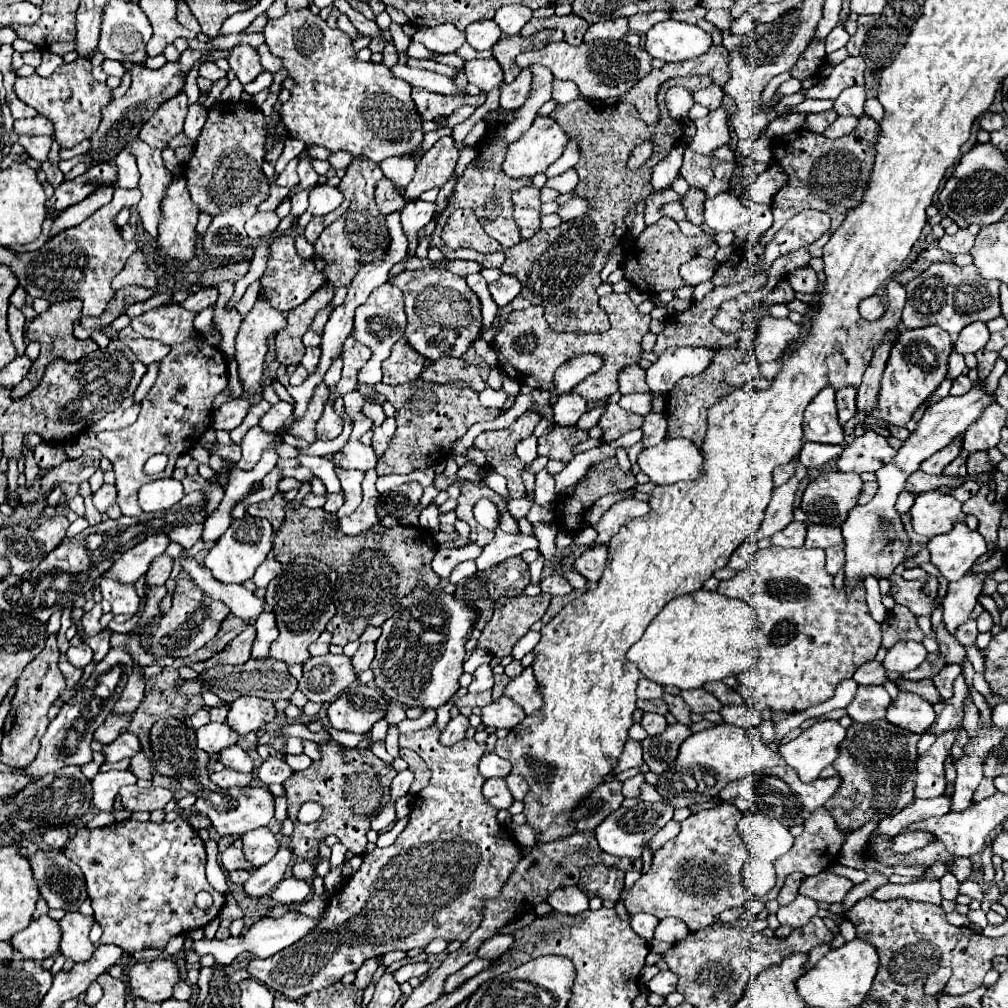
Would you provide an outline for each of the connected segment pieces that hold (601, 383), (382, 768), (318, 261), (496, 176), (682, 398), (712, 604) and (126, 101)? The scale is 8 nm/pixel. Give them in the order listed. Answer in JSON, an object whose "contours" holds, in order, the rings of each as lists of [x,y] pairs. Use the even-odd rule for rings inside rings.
{"contours":[[[[611,293],[607,297],[601,297],[599,303],[605,303],[605,313],[611,323],[609,331],[605,331],[605,333],[583,333],[583,331],[559,333],[559,331],[553,331],[547,325],[541,307],[527,307],[523,311],[511,311],[507,315],[507,321],[499,327],[499,331],[491,343],[493,349],[497,351],[499,369],[505,375],[509,375],[513,381],[517,381],[519,385],[537,387],[537,389],[553,389],[553,375],[559,369],[559,365],[563,365],[569,359],[583,355],[583,353],[601,353],[605,359],[603,367],[597,373],[589,375],[573,391],[579,393],[581,397],[585,397],[589,403],[611,397],[617,391],[619,369],[633,365],[633,363],[637,365],[637,361],[641,357],[641,339],[649,331],[651,317],[641,315],[627,295]]],[[[337,741],[321,745],[321,759],[311,763],[309,769],[293,773],[283,783],[287,793],[287,815],[295,825],[291,833],[291,851],[295,857],[313,861],[317,857],[319,841],[327,835],[337,835],[351,853],[361,855],[367,845],[365,833],[369,831],[369,819],[363,817],[363,813],[355,813],[355,801],[347,797],[347,781],[351,781],[351,777],[375,777],[375,781],[391,781],[395,775],[397,771],[375,757],[369,749],[341,749]],[[305,801],[317,801],[323,805],[323,815],[309,825],[297,821],[297,811]]],[[[363,159],[363,161],[353,161],[345,169],[345,175],[339,183],[339,191],[345,195],[345,199],[349,199],[351,205],[335,223],[323,229],[323,233],[315,243],[315,255],[313,255],[315,267],[327,277],[327,281],[335,289],[343,285],[347,287],[355,277],[355,273],[363,267],[359,265],[359,261],[363,263],[371,261],[371,257],[383,253],[383,249],[387,249],[387,241],[391,241],[391,237],[387,237],[385,217],[379,213],[377,203],[373,199],[375,185],[379,183],[381,177],[383,177],[381,167],[369,159]]],[[[499,145],[499,149],[495,149],[495,157],[491,157],[491,161],[487,161],[487,165],[483,165],[483,169],[475,169],[475,161],[469,163],[467,171],[465,171],[463,177],[457,181],[453,201],[451,201],[451,205],[441,213],[441,217],[439,217],[439,221],[437,221],[437,227],[435,227],[435,233],[431,235],[431,247],[439,247],[439,249],[443,251],[443,255],[445,255],[445,259],[477,261],[477,263],[483,265],[483,267],[501,267],[501,263],[503,263],[503,259],[501,259],[501,257],[497,259],[495,253],[487,253],[487,255],[483,255],[483,253],[465,255],[463,249],[451,251],[451,249],[447,249],[447,247],[443,245],[443,241],[441,241],[441,229],[445,227],[449,215],[451,215],[455,209],[459,209],[459,207],[471,207],[471,209],[475,211],[479,223],[481,223],[483,229],[487,231],[487,235],[493,237],[493,239],[497,239],[503,249],[513,247],[513,245],[517,245],[517,243],[521,241],[519,227],[517,227],[517,225],[513,223],[513,219],[511,219],[511,193],[515,193],[515,189],[519,189],[519,187],[523,187],[523,185],[531,185],[531,181],[527,179],[527,181],[523,183],[523,179],[511,179],[511,177],[507,177],[507,175],[503,173],[503,169],[501,169],[501,155],[505,155],[505,151],[507,151],[507,145]]],[[[737,347],[717,349],[705,371],[693,377],[683,377],[675,385],[675,389],[667,393],[667,403],[663,411],[667,417],[667,425],[669,425],[667,437],[683,437],[683,439],[693,441],[697,447],[701,447],[705,431],[707,431],[707,409],[711,407],[711,403],[731,393],[731,389],[745,385],[745,383],[755,383],[759,379],[761,379],[761,371],[751,351],[743,351]]],[[[693,591],[669,601],[651,621],[643,637],[629,649],[627,659],[659,685],[699,689],[709,681],[747,671],[757,661],[757,619],[743,599],[731,599],[717,591]]],[[[187,49],[187,51],[183,51],[179,63],[165,63],[157,71],[133,65],[131,61],[121,61],[123,67],[131,73],[131,87],[129,87],[129,91],[123,97],[107,103],[103,107],[103,111],[101,111],[101,125],[91,135],[91,147],[87,151],[91,155],[91,159],[93,159],[93,163],[113,161],[127,147],[127,143],[131,141],[131,137],[135,137],[139,133],[137,129],[155,113],[155,109],[167,97],[175,97],[175,93],[183,91],[185,77],[187,77],[189,69],[193,67],[193,63],[201,59],[201,55],[203,55],[203,51],[191,51],[191,49]]]]}

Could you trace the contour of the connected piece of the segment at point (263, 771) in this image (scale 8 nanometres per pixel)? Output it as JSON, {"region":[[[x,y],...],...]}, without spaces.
{"region":[[[269,757],[267,761],[263,761],[263,765],[259,767],[259,779],[265,785],[271,783],[283,783],[289,775],[291,775],[291,767],[285,763],[285,759],[277,759],[277,757]]]}

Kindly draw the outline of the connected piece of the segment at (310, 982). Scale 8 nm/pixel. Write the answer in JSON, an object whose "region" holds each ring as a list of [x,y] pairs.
{"region":[[[437,725],[399,735],[399,745],[413,749],[431,771],[429,785],[413,799],[413,809],[409,813],[405,831],[399,833],[393,845],[365,853],[359,871],[353,873],[349,881],[345,881],[343,887],[329,899],[329,907],[325,909],[315,933],[309,933],[303,937],[303,941],[297,941],[273,957],[251,959],[247,965],[247,973],[255,981],[289,999],[305,997],[311,991],[321,991],[341,981],[343,975],[355,973],[363,961],[371,957],[381,959],[381,955],[389,951],[409,951],[415,947],[425,949],[437,937],[447,941],[467,941],[469,935],[479,927],[483,901],[499,895],[507,873],[511,873],[511,869],[523,857],[523,849],[507,829],[503,831],[497,821],[497,811],[481,793],[485,779],[481,777],[477,765],[485,753],[485,745],[479,745],[475,739],[461,739],[451,747],[443,747],[439,745]]]}

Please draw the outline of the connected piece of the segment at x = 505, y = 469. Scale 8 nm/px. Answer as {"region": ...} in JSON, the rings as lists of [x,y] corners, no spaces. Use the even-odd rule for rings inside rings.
{"region":[[[525,413],[511,427],[501,431],[485,431],[475,439],[475,447],[485,453],[485,465],[506,478],[508,491],[514,499],[526,496],[521,479],[525,465],[518,458],[515,448],[519,441],[531,437],[537,423],[539,417]]]}

